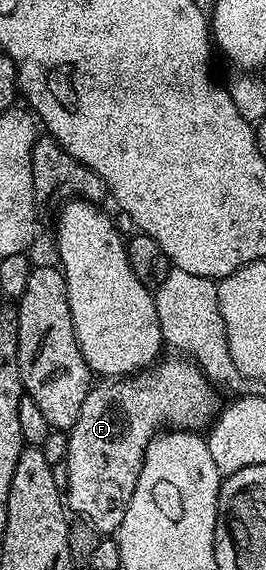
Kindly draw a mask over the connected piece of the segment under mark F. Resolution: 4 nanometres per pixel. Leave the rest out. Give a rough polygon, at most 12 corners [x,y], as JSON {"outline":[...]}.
{"outline":[[189,357],[92,385],[67,434],[72,515],[118,531],[156,433],[203,432]]}

